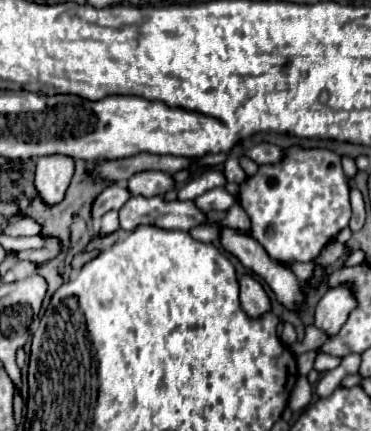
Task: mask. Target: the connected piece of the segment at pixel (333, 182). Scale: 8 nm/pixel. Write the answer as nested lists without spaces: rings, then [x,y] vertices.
[[[285,148],[281,162],[259,166],[255,176],[249,176],[239,190],[239,202],[251,218],[251,236],[267,250],[267,254],[281,264],[311,262],[321,250],[347,228],[351,218],[349,180],[341,168],[341,158],[329,148]]]

